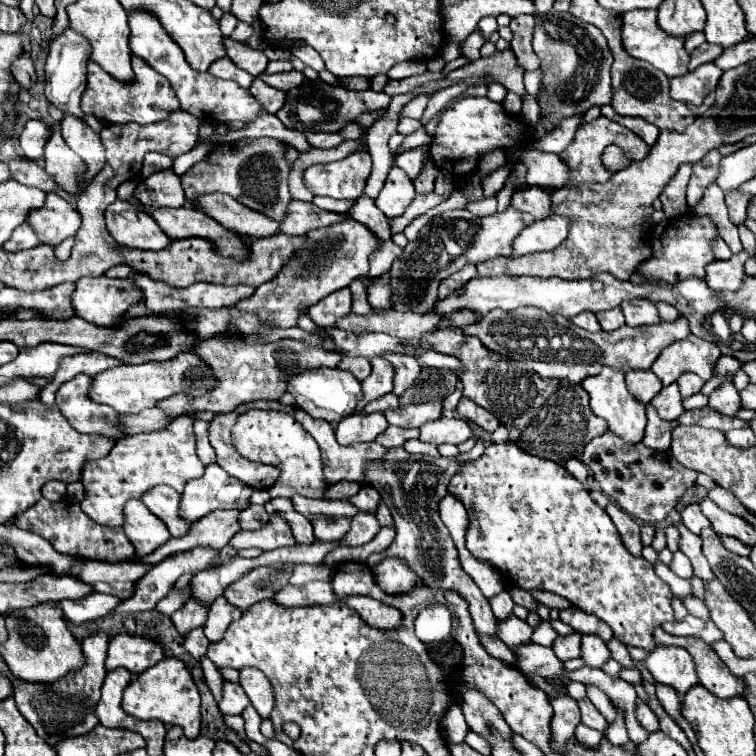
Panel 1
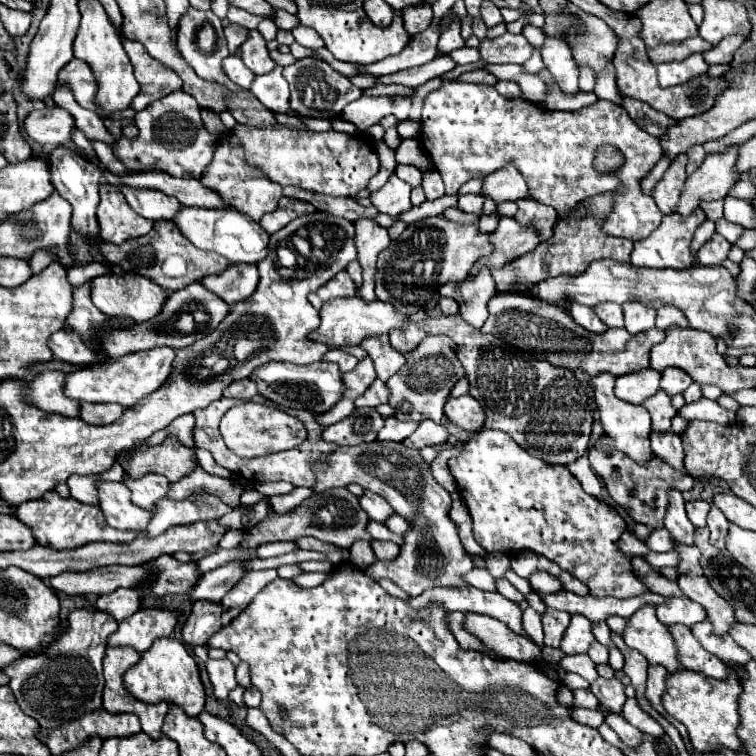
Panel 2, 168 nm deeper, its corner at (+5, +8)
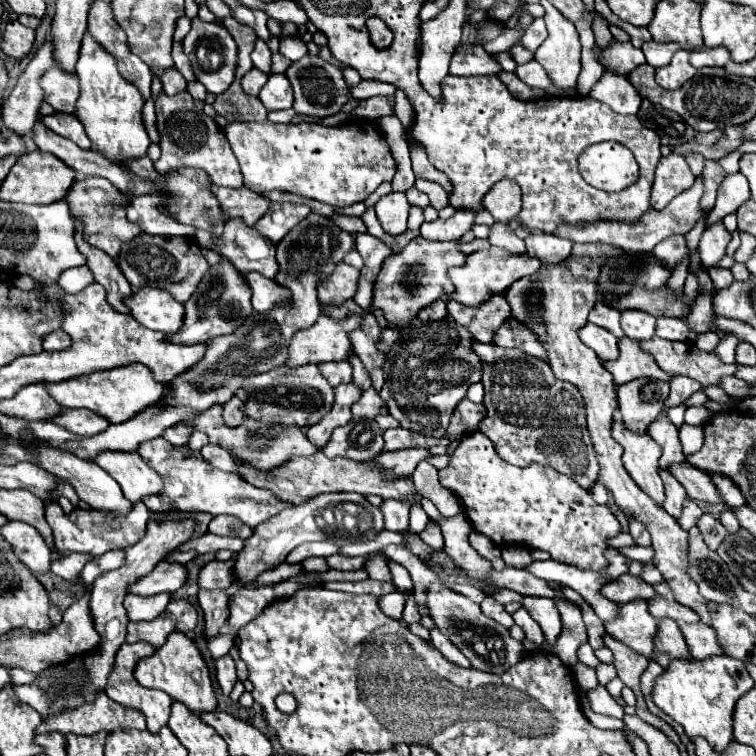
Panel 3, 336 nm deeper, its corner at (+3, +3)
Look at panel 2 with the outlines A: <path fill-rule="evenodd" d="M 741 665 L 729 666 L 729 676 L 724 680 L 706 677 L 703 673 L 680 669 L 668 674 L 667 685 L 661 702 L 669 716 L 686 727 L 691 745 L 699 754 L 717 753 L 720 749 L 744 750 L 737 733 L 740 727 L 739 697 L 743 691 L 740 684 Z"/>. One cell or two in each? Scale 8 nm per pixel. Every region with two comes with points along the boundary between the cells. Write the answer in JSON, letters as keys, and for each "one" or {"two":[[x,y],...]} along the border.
{"A":"one"}

